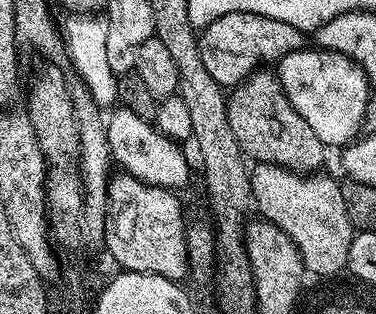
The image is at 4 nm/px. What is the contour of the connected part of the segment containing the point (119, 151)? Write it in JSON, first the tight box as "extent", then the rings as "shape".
{"extent":[105,106,189,190],"shape":[[[117,106],[107,116],[105,137],[109,143],[109,154],[114,165],[117,164],[122,173],[139,178],[139,182],[150,184],[156,188],[181,190],[189,180],[189,164],[181,153],[182,145],[170,140],[157,129],[157,125],[139,118],[131,110]]]}

